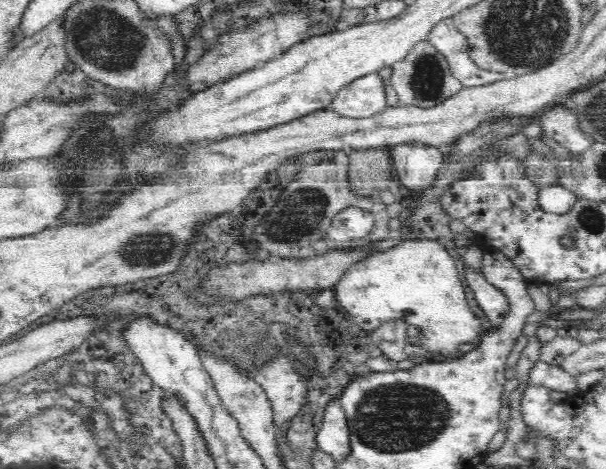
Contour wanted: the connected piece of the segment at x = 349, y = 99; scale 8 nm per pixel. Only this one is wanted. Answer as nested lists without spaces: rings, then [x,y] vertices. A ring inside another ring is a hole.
[[[379,71],[362,76],[339,90],[330,109],[349,118],[367,118],[387,108],[385,80]]]

